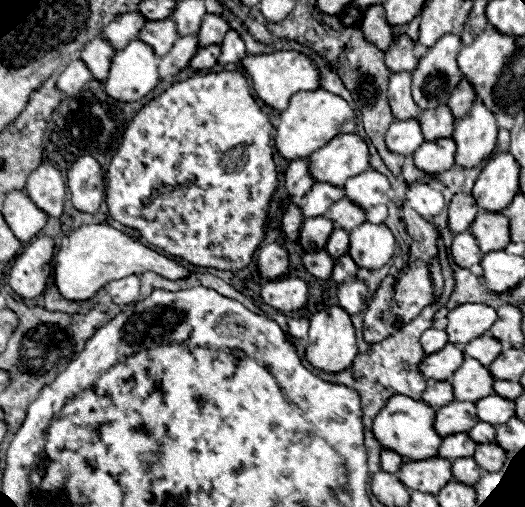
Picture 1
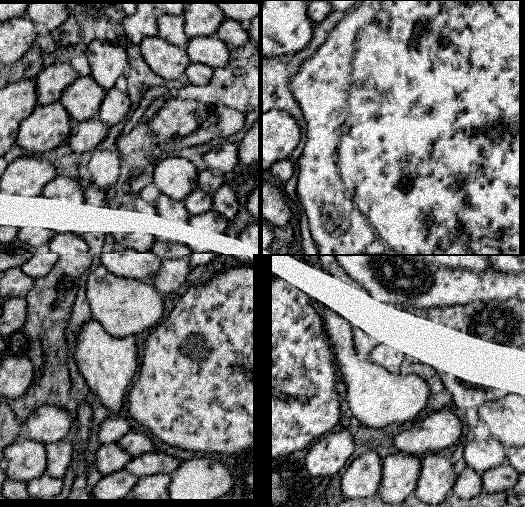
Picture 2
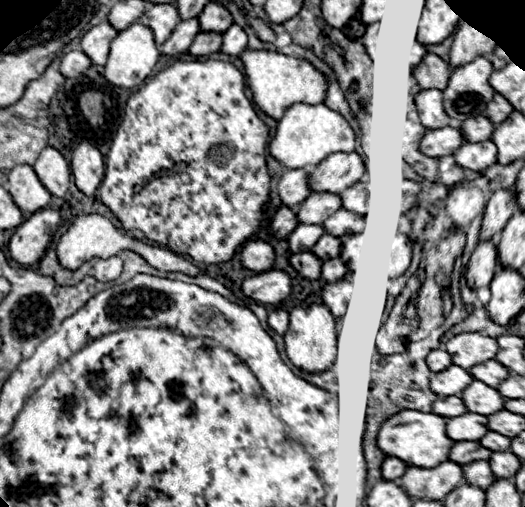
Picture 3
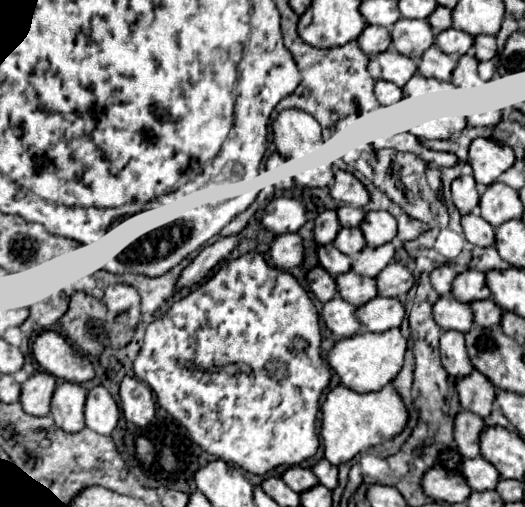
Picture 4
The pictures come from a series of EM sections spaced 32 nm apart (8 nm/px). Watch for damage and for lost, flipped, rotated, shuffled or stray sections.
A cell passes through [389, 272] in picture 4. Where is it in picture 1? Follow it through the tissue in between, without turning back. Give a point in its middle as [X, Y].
[370, 188]

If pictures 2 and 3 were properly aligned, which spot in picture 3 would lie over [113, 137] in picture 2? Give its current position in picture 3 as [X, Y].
[468, 237]

